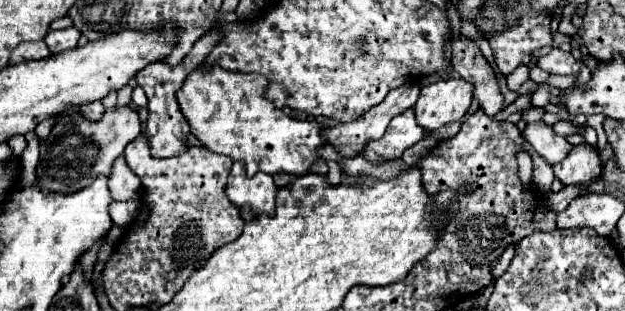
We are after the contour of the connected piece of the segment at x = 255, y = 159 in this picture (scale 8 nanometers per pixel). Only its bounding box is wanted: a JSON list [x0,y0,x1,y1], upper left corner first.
[177,65,325,177]

